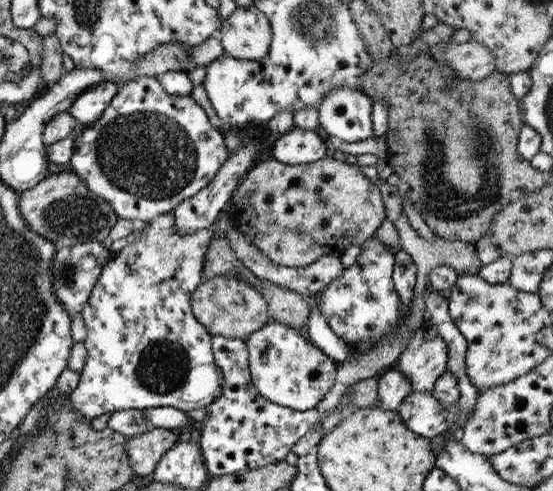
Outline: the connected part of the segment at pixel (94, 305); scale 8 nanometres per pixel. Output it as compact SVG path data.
M173 212L164 213L159 215L154 221L149 221L146 224L139 224L136 228L139 230L139 235L132 245L121 249L113 253L112 259L104 265L100 277L98 277L98 283L96 283L90 300L86 303L81 311L83 321L86 327L86 338L84 338L85 348L87 349L87 362L80 372L80 378L76 389L70 394L70 404L72 408L78 413L81 413L83 417L87 419L94 419L105 417L109 414L117 411L126 411L128 409L142 409L146 408L158 408L168 407L176 408L179 410L191 410L208 407L212 401L218 399L222 395L223 379L221 375L217 375L215 361L213 360L211 350L211 336L206 332L206 329L196 317L194 317L191 310L191 298L192 293L198 288L198 285L205 279L203 274L205 255L208 249L212 237L212 227L207 229L201 229L195 231L195 233L185 233L185 235L179 235L177 229L175 229L175 219L173 218Z

